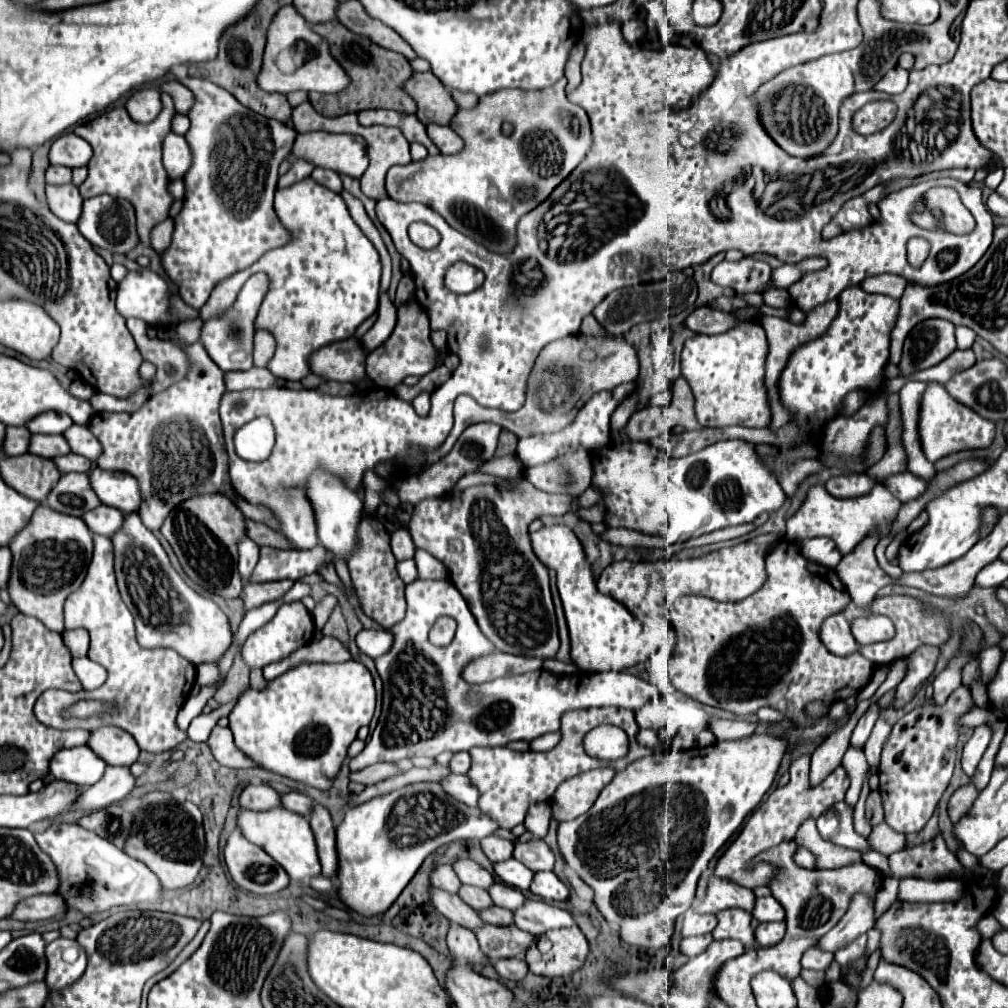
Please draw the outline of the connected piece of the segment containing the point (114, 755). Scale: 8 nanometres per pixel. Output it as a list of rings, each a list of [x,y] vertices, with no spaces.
[[[101,727],[101,731],[93,731],[93,739],[89,739],[89,747],[105,759],[107,765],[129,767],[139,759],[139,747],[135,739],[117,727]]]

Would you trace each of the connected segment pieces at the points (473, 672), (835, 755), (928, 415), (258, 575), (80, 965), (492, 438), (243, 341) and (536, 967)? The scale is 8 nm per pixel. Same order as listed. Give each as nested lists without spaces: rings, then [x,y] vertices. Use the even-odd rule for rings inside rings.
[[[493,653],[481,659],[475,659],[465,667],[463,677],[469,683],[485,683],[489,679],[497,679],[507,673],[525,673],[541,669],[543,659],[537,657],[521,657],[521,655],[509,655],[509,653]]]
[[[857,709],[857,713],[851,715],[851,719],[847,723],[843,723],[835,733],[831,733],[811,755],[811,771],[809,771],[809,779],[811,779],[811,787],[817,787],[831,771],[835,771],[841,765],[841,759],[849,747],[849,737],[851,731],[855,727],[855,723],[859,721],[859,717],[863,715],[861,709]]]
[[[933,381],[927,383],[927,389],[921,397],[917,429],[919,429],[921,449],[931,463],[937,461],[939,457],[947,455],[947,453],[953,453],[953,451],[989,447],[993,437],[995,437],[995,423],[993,421],[977,415],[967,405],[953,399],[941,383],[933,383]]]
[[[321,545],[309,551],[261,547],[261,557],[249,577],[249,583],[267,583],[281,579],[297,581],[305,575],[315,573],[319,565],[323,565],[325,561],[327,561],[327,551]]]
[[[59,937],[53,943],[49,943],[45,951],[47,951],[47,959],[49,959],[49,971],[47,971],[45,983],[51,991],[61,991],[61,989],[71,987],[85,973],[87,955],[85,955],[85,949],[75,939]],[[65,949],[75,951],[77,957],[73,961],[63,959]]]
[[[475,423],[475,425],[467,427],[461,433],[461,437],[457,439],[457,443],[453,445],[453,449],[445,457],[441,457],[437,463],[433,463],[431,467],[427,467],[427,471],[421,471],[417,475],[409,475],[409,477],[405,477],[405,479],[399,481],[399,485],[397,485],[399,501],[401,503],[409,503],[409,505],[415,507],[415,505],[419,505],[425,499],[451,493],[451,489],[455,487],[455,483],[463,475],[473,473],[475,469],[479,469],[485,461],[489,461],[495,455],[499,431],[501,431],[501,427],[495,425],[495,423]]]
[[[255,273],[247,279],[247,283],[241,287],[235,303],[225,311],[225,315],[211,317],[203,323],[201,329],[201,343],[209,357],[217,363],[221,371],[247,371],[253,367],[253,337],[255,337],[255,319],[263,301],[263,295],[267,291],[267,275]]]
[[[579,927],[551,931],[549,941],[553,943],[549,953],[541,953],[537,947],[531,947],[525,955],[529,971],[543,977],[567,977],[579,971],[589,955],[589,941]]]

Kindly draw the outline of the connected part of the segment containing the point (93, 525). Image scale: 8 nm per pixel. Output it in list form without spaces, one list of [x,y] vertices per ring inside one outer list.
[[[101,505],[101,507],[97,507],[97,511],[89,511],[89,515],[85,515],[83,521],[87,523],[87,527],[93,533],[115,535],[123,527],[125,513],[119,511],[119,509],[115,509],[115,507]]]

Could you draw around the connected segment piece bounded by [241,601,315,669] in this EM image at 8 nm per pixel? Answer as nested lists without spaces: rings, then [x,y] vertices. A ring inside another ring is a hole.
[[[293,601],[293,603],[283,603],[275,617],[259,627],[257,631],[253,631],[243,649],[241,649],[241,655],[243,655],[243,661],[249,665],[249,669],[257,669],[257,667],[265,667],[273,661],[279,661],[279,659],[285,659],[289,653],[293,653],[297,647],[303,647],[303,645],[309,645],[311,639],[313,639],[313,631],[315,631],[315,625],[313,625],[313,617],[311,613],[305,609],[305,605],[301,601]]]

